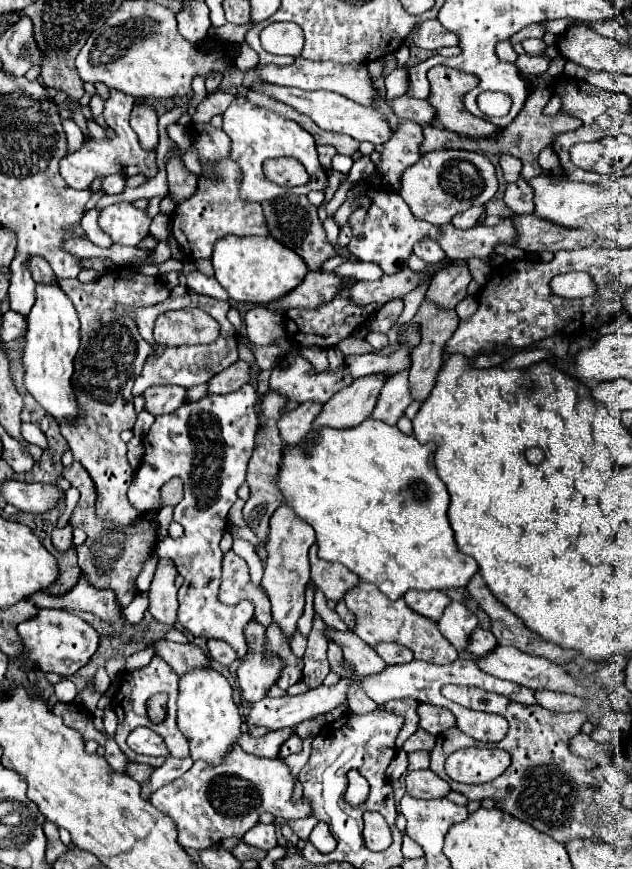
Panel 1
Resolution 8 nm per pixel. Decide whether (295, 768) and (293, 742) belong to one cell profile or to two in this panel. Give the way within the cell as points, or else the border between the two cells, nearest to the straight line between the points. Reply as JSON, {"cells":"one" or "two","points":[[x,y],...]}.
{"cells":"two","points":[[283,760],[290,755],[300,753],[303,748],[304,741]]}

